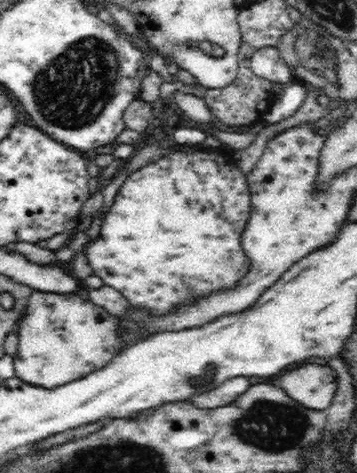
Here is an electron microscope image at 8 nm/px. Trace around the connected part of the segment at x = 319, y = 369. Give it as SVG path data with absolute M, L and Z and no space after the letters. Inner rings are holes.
M305 362L281 377L281 388L305 408L314 410L325 410L331 405L337 386L334 368L327 364Z

